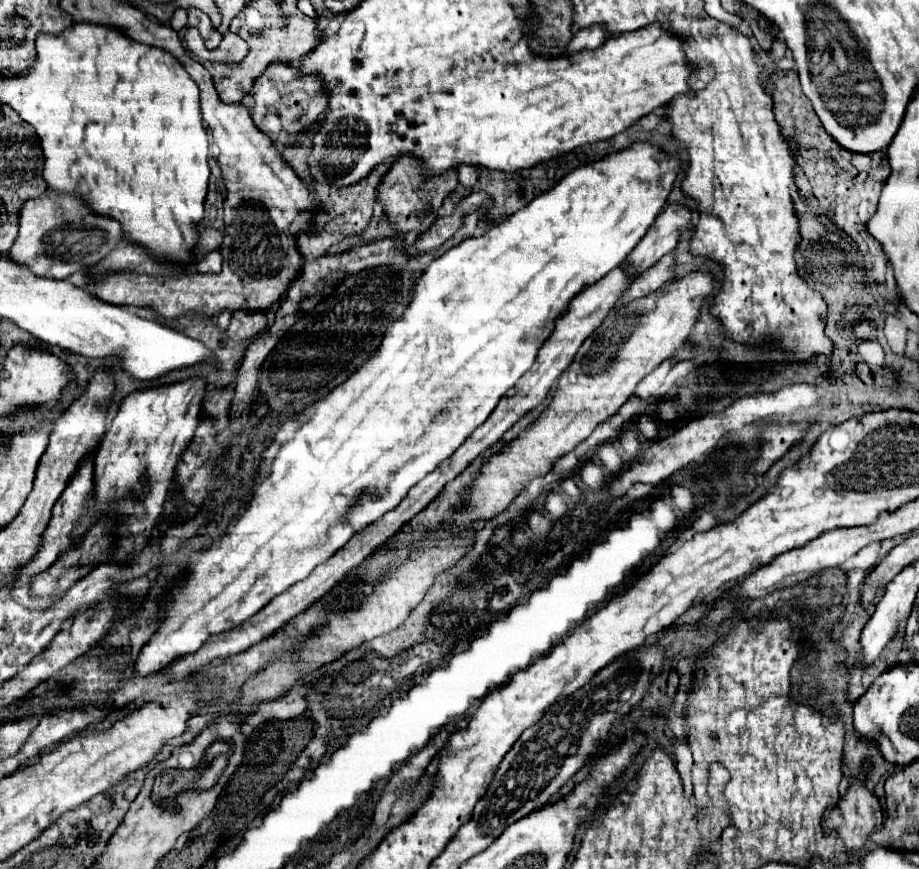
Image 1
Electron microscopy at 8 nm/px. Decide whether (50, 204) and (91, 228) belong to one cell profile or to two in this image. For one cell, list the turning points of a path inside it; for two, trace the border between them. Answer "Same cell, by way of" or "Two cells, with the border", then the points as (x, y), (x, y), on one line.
Same cell, by way of (74, 210)

